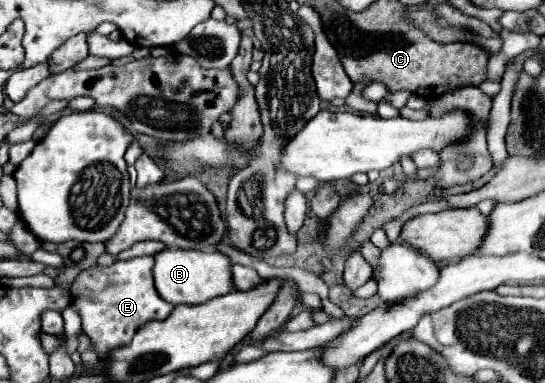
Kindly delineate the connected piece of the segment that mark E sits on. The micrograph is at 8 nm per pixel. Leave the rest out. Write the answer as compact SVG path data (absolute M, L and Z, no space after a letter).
M134 257L128 261L116 261L110 267L92 267L82 271L72 287L72 305L82 317L82 329L96 347L96 353L106 359L112 349L132 341L136 329L152 319L166 319L174 305L164 301L152 279L154 257Z

